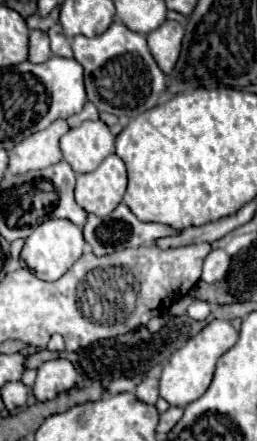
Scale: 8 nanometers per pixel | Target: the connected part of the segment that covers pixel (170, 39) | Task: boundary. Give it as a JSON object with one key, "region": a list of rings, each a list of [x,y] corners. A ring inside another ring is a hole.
{"region":[[[166,21],[148,35],[148,47],[166,75],[172,73],[178,61],[182,49],[182,37],[184,37],[184,27],[178,21]]]}

